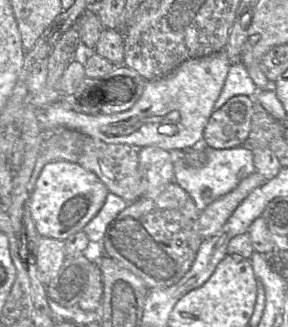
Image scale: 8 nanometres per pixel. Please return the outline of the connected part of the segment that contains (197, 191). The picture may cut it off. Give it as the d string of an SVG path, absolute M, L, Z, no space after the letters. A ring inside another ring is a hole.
M204 145L204 151L206 153L206 163L200 167L187 164L183 152L174 153L173 179L191 196L200 212L216 199L231 192L244 178L256 171L253 153L244 146L230 149L216 149ZM205 189L210 190L209 197L203 197Z

